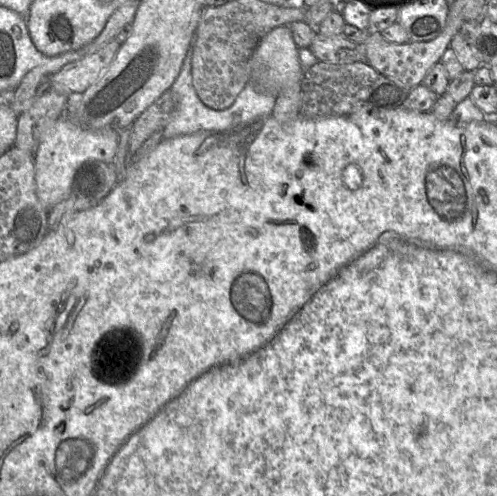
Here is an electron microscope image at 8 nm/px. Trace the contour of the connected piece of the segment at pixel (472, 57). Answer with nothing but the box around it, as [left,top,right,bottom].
[450,23,481,71]

